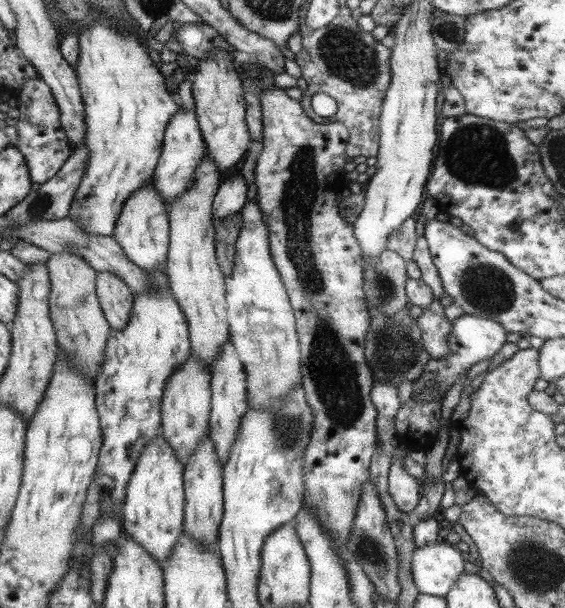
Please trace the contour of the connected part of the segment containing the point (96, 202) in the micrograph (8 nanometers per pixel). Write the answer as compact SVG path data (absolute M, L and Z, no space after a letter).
M97 19L89 24L87 30L79 34L78 46L78 62L74 72L84 103L84 139L89 152L80 182L74 189L68 218L87 234L113 237L125 200L152 181L165 128L178 110L179 102L163 84L163 76L151 64L142 43L134 35L114 29L108 19Z

